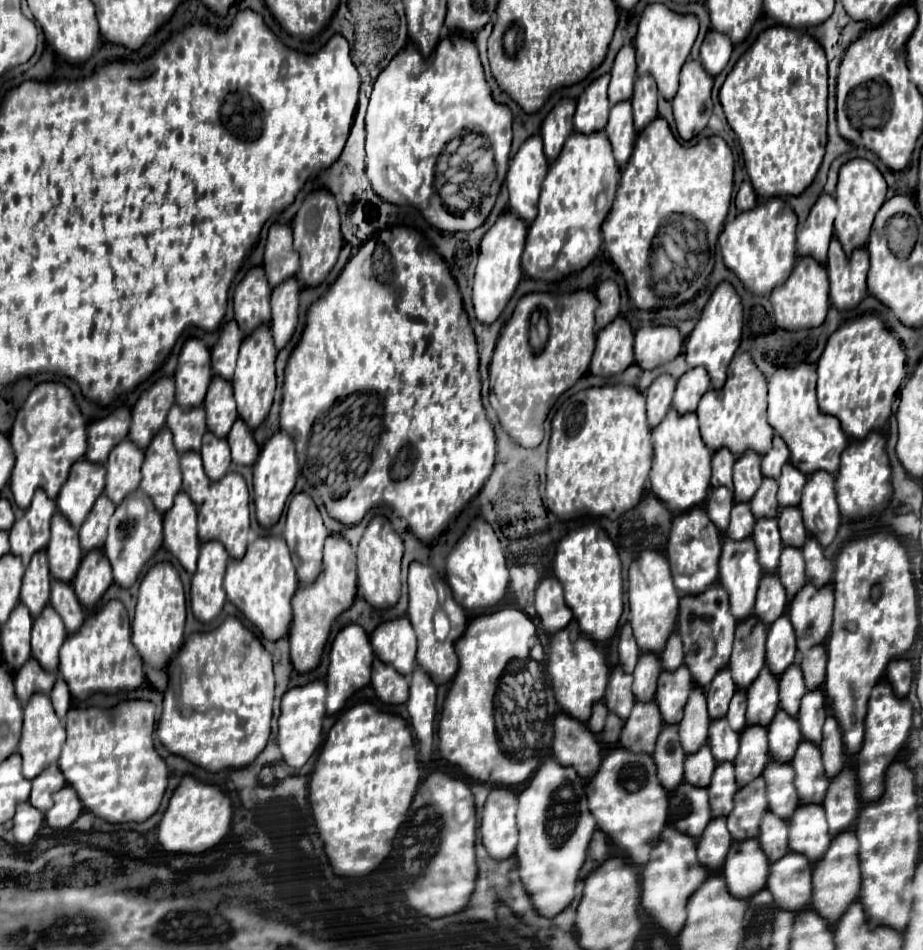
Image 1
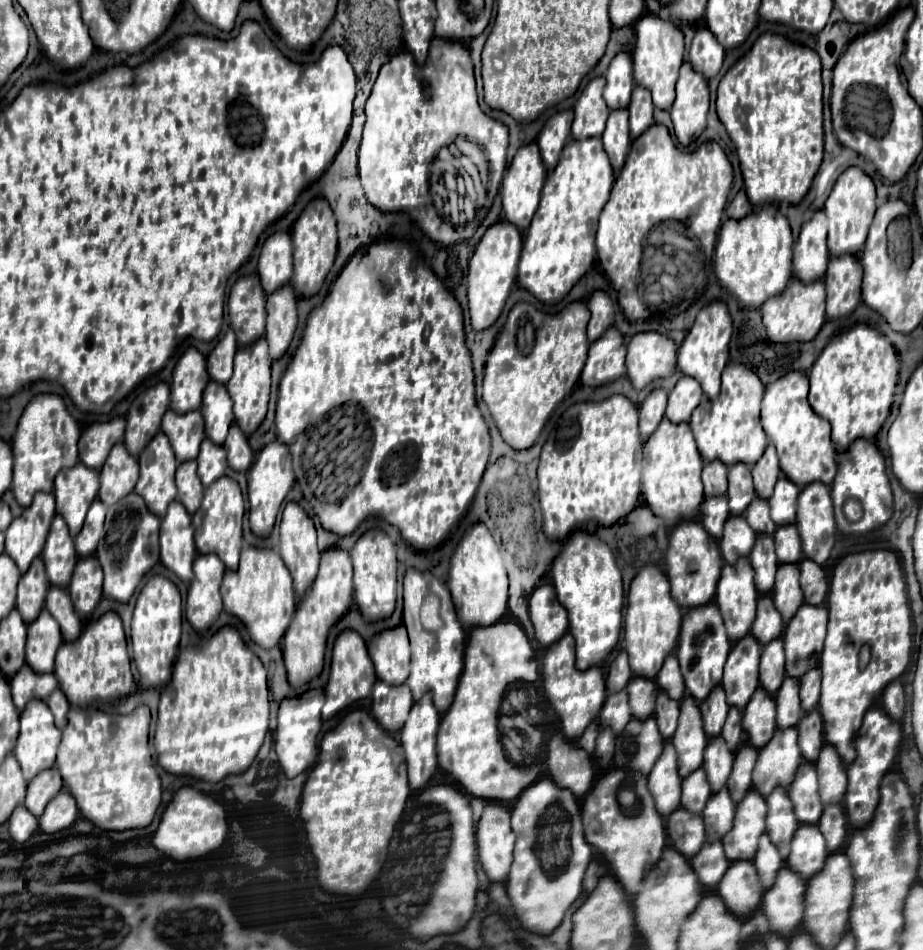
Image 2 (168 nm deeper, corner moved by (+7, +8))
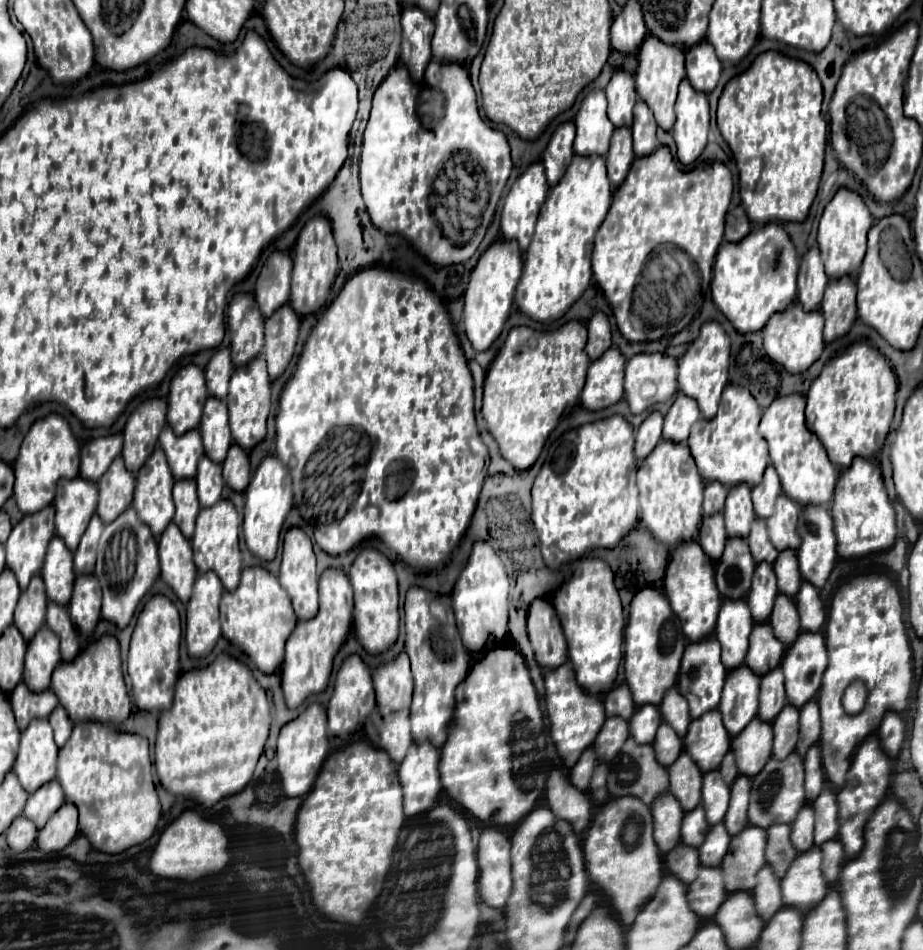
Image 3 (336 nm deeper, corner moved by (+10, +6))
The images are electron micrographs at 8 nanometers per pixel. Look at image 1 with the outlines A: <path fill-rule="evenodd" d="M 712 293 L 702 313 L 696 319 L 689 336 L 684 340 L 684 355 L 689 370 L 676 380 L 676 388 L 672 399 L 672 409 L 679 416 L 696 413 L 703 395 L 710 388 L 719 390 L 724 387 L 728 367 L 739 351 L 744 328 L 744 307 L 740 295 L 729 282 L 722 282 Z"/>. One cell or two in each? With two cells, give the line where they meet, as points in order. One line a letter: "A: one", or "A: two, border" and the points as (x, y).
A: two, border (689, 368), (701, 367), (706, 372), (711, 387)

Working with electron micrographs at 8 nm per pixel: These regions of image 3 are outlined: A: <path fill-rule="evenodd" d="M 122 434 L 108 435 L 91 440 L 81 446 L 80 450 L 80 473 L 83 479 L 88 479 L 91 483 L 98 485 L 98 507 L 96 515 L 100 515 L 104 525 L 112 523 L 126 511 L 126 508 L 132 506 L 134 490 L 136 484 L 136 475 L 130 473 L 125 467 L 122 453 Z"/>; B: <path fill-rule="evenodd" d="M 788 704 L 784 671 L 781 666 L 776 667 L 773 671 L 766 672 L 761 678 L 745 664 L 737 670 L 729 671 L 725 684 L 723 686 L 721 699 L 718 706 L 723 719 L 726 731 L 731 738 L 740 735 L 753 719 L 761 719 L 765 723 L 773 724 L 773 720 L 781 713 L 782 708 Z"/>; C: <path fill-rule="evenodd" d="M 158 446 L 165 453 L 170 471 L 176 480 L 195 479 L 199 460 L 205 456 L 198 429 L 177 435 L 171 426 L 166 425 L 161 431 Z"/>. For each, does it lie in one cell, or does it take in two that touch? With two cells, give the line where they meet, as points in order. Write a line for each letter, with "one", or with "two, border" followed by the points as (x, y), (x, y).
A: two, border (120, 456), (108, 466), (97, 483)
B: two, border (760, 678), (757, 698), (757, 717)
C: one

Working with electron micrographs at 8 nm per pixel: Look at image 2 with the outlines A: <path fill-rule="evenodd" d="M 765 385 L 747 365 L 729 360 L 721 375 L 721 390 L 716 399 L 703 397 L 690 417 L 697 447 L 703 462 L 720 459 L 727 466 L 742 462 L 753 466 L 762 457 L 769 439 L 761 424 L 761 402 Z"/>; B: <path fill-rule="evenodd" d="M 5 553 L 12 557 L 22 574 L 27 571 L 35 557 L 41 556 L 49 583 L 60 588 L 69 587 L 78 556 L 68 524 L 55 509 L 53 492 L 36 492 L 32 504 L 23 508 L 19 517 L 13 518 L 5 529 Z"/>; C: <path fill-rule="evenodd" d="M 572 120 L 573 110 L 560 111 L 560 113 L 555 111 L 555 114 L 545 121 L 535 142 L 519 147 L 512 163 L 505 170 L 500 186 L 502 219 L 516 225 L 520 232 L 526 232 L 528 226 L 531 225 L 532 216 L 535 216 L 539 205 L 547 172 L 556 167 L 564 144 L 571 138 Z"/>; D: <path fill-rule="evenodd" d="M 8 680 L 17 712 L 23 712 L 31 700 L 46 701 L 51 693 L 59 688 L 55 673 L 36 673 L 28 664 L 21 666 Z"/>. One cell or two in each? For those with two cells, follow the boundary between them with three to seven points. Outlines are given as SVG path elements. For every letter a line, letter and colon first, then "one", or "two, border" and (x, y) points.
A: one
B: two, border (56, 513), (51, 520), (40, 551), (41, 555)
C: two, border (535, 142), (541, 161), (547, 171)
D: one

